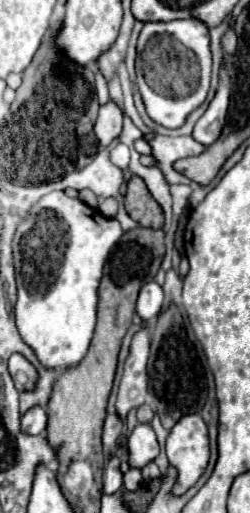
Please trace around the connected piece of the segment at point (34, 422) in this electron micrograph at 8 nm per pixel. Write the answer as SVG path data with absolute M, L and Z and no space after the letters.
M33 407L21 417L21 431L27 435L41 435L47 425L47 413L43 407Z

